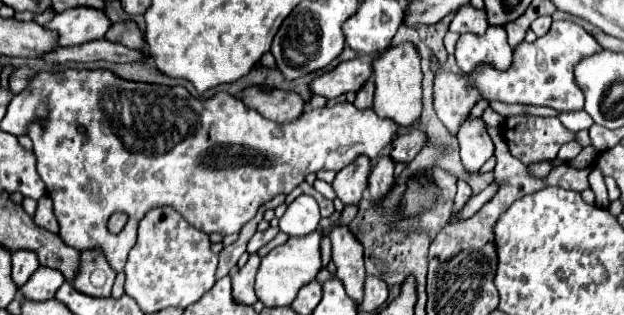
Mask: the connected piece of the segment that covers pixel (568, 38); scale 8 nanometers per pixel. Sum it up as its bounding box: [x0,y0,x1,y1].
[466,20,604,110]

